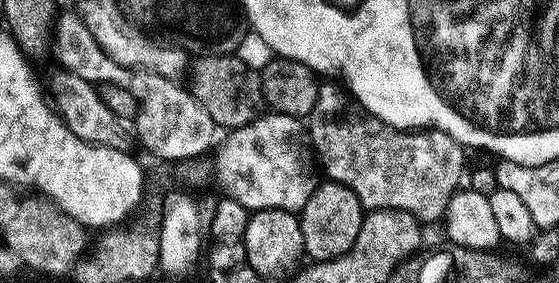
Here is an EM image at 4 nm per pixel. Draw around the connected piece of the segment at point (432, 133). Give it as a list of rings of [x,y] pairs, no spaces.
[[[325,84],[319,86],[316,103],[313,104],[311,115],[305,122],[309,146],[317,159],[318,169],[320,171],[323,169],[327,173],[324,175],[330,181],[345,184],[345,188],[352,190],[357,200],[361,200],[364,211],[404,210],[420,224],[435,222],[438,218],[440,221],[446,215],[451,198],[460,189],[459,181],[462,178],[464,181],[465,178],[465,172],[463,176],[464,147],[443,130],[430,128],[401,130],[397,126],[390,126],[370,114],[342,85],[327,85],[331,86]]]

